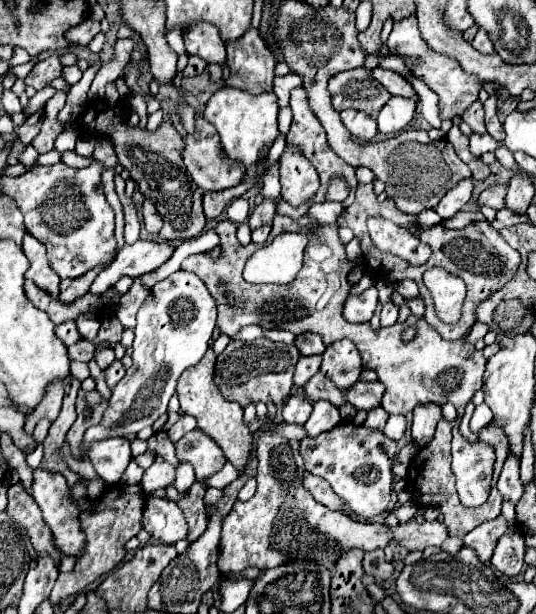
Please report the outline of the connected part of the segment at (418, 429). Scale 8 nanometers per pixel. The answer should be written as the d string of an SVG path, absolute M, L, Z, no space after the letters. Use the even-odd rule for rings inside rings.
M424 404L414 410L410 432L412 432L412 440L418 442L420 448L430 444L430 440L434 438L434 428L438 420L442 420L442 410L436 404Z

